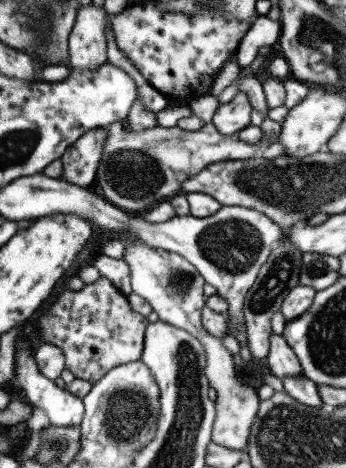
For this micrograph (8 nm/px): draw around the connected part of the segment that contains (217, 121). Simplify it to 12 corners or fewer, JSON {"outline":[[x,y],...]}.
{"outline":[[237,92],[219,105],[212,123],[236,136],[250,124],[250,102]]}

